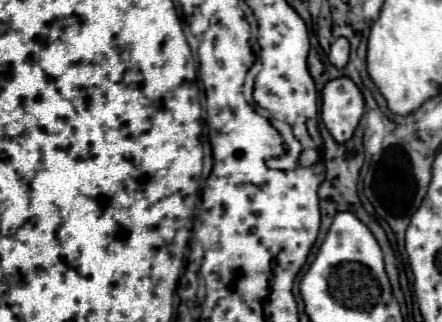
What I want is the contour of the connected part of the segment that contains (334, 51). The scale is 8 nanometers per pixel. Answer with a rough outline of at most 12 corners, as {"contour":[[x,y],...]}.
{"contour":[[346,37],[334,39],[328,59],[336,67],[348,63],[350,43]]}

